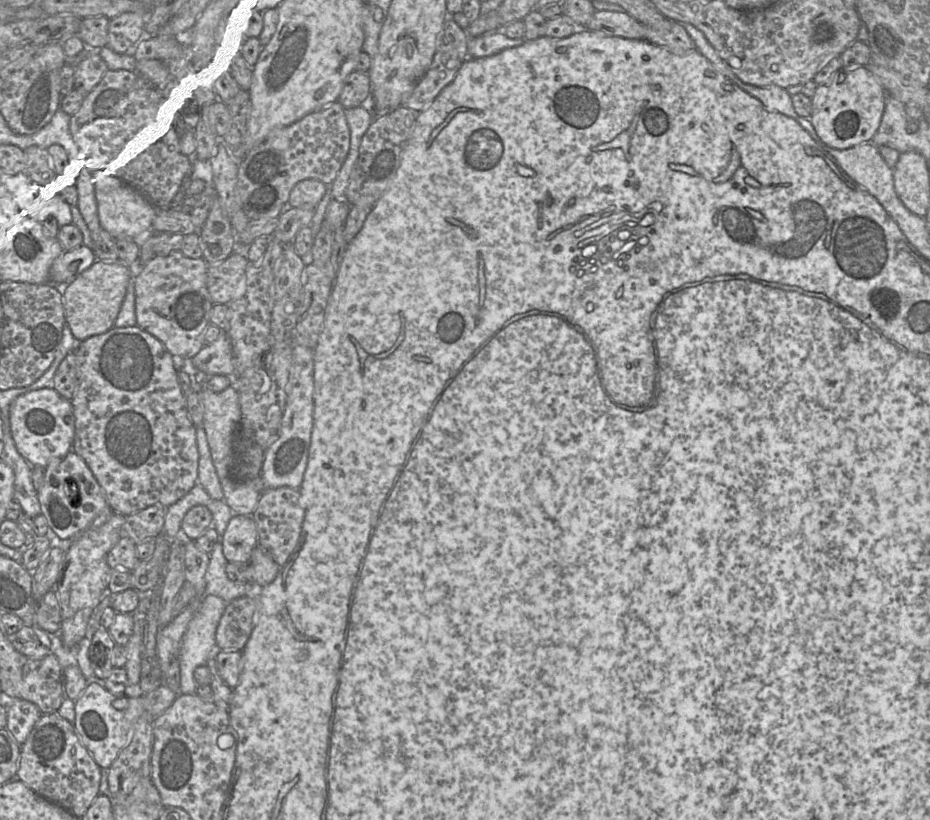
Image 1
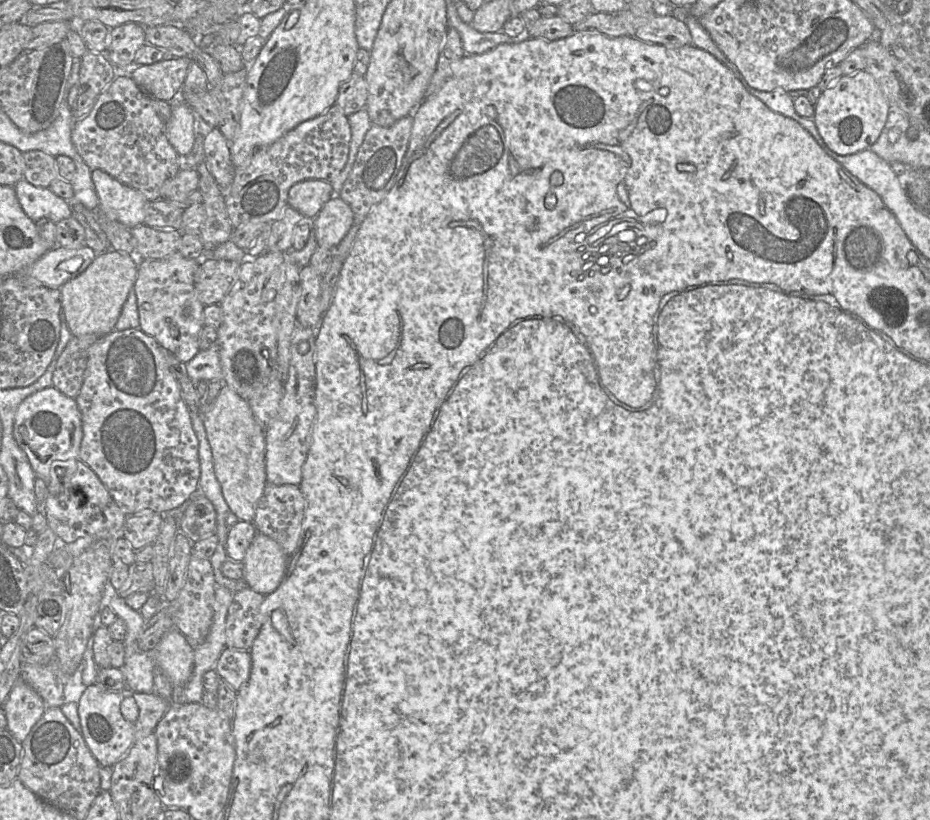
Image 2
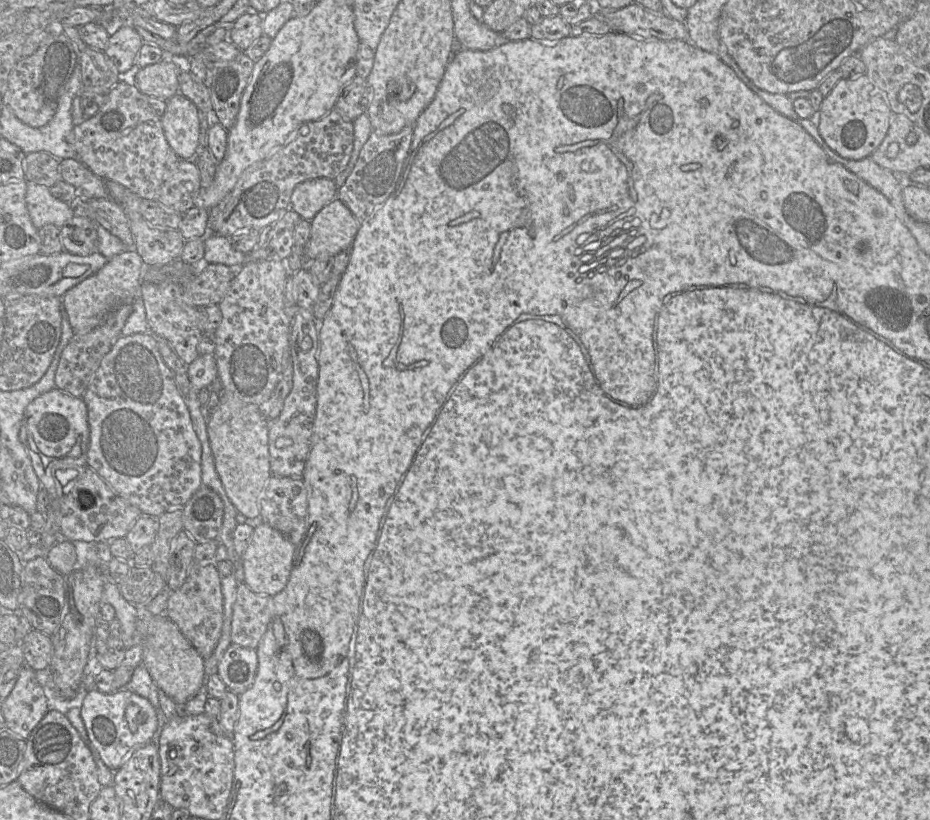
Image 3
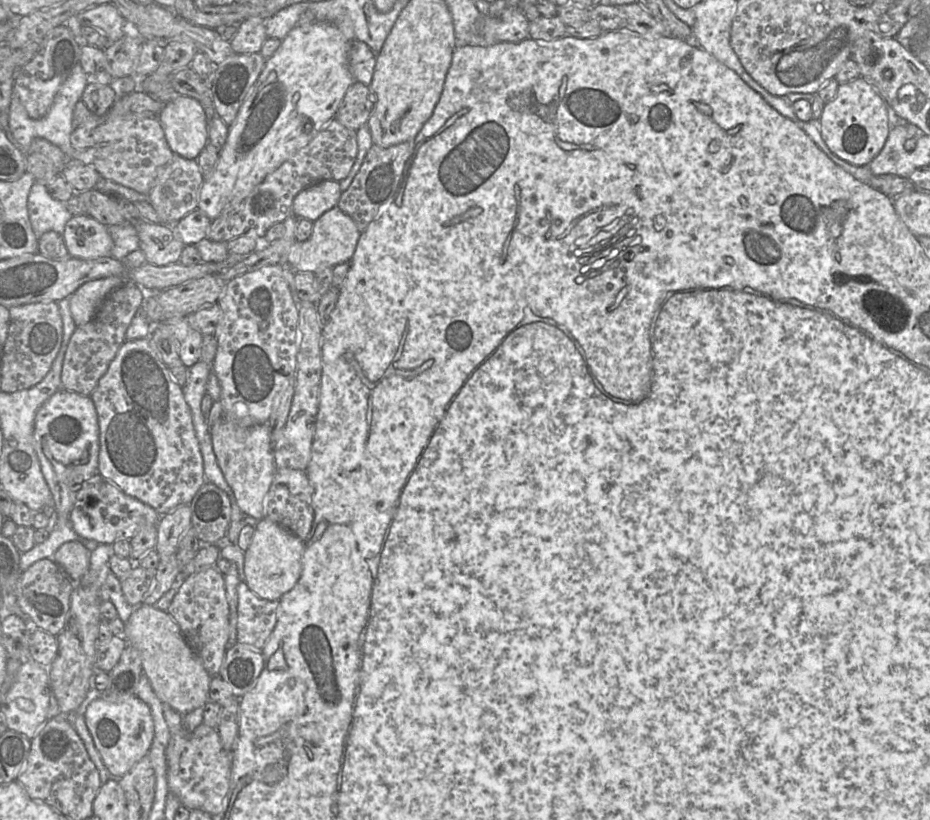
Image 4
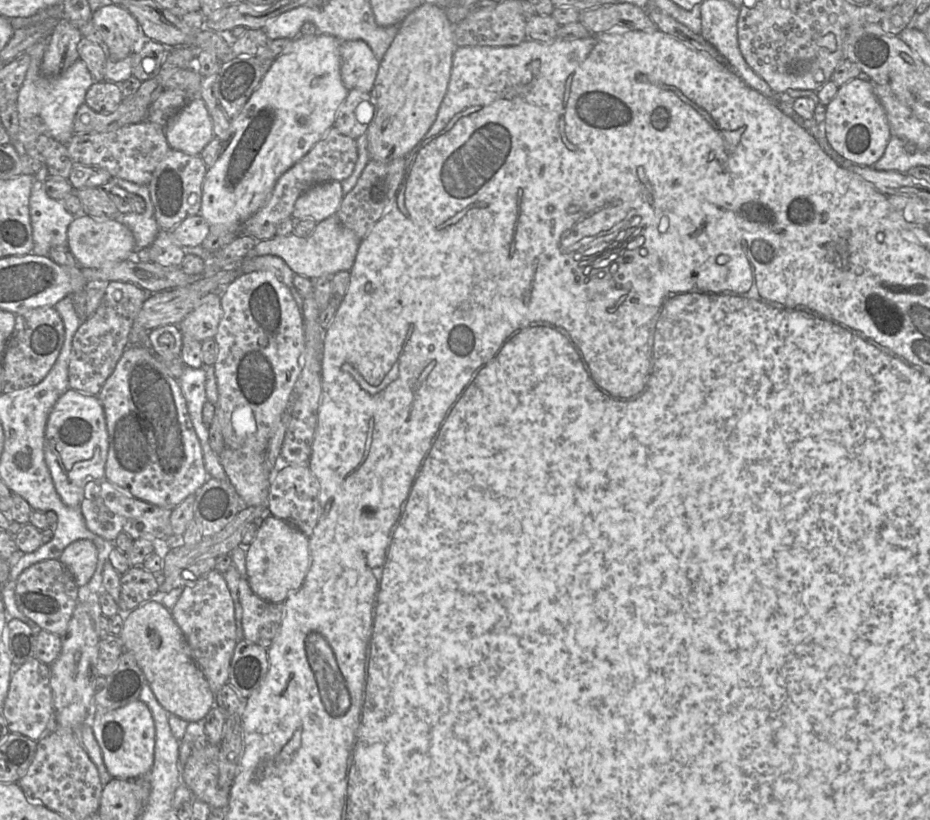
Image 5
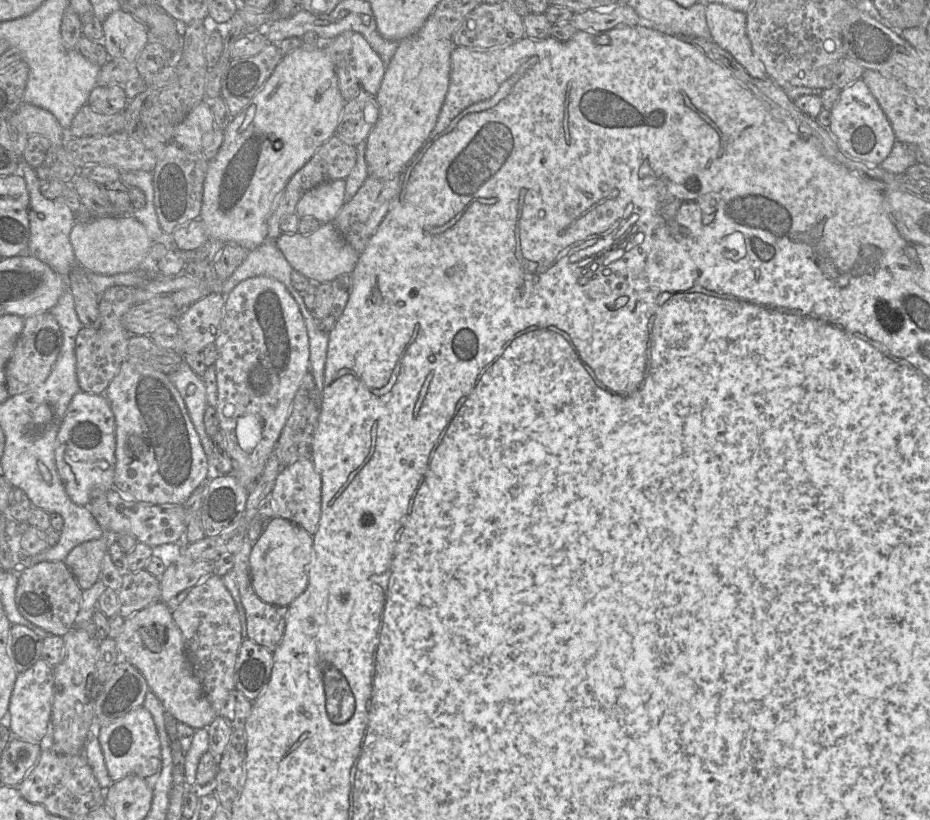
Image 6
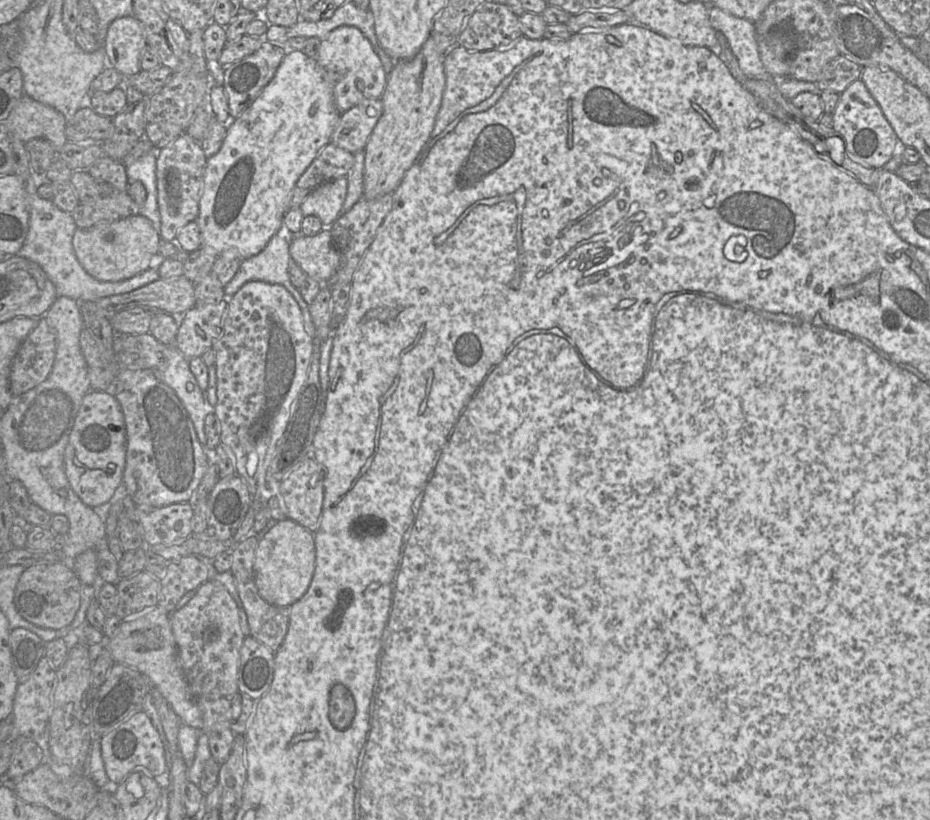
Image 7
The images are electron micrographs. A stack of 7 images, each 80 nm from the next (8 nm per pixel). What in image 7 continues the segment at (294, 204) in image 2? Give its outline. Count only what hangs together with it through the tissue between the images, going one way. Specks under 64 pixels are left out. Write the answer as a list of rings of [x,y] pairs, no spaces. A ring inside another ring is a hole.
[[[340,177],[316,187],[300,205],[304,216],[317,216],[324,228],[331,226],[341,215],[347,193],[347,177]]]

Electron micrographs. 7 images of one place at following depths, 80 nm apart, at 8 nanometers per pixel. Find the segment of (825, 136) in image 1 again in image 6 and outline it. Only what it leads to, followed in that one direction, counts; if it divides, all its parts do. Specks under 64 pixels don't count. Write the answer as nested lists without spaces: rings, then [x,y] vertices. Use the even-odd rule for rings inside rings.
[[[862,78],[840,91],[830,114],[828,130],[847,156],[865,164],[879,166],[888,157],[896,137],[890,121]]]

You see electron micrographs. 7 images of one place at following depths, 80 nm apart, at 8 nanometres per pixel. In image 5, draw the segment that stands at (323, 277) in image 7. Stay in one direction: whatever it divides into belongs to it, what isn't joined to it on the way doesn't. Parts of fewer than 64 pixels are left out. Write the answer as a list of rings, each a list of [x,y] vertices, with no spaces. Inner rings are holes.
[[[332,215],[315,226],[308,237],[298,237],[294,234],[275,236],[274,238],[257,241],[255,246],[243,259],[256,256],[273,255],[284,260],[294,274],[317,279],[324,275],[334,275],[340,271],[351,271],[361,245],[361,239],[352,230],[345,227],[337,215]]]

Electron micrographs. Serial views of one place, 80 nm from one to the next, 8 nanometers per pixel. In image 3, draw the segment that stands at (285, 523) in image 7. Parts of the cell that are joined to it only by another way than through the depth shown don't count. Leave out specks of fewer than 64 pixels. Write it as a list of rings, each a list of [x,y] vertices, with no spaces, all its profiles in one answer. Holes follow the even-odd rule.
[[[260,523],[254,530],[250,543],[242,557],[244,583],[255,593],[274,596],[287,585],[291,575],[296,547],[266,523]]]

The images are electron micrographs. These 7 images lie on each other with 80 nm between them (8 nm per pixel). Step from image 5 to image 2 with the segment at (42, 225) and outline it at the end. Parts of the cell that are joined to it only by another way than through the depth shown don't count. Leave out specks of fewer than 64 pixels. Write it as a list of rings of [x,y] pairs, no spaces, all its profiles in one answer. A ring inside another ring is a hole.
[[[21,179],[14,189],[23,211],[34,222],[48,218],[57,223],[71,217],[70,202],[54,194],[49,187],[37,187]]]

